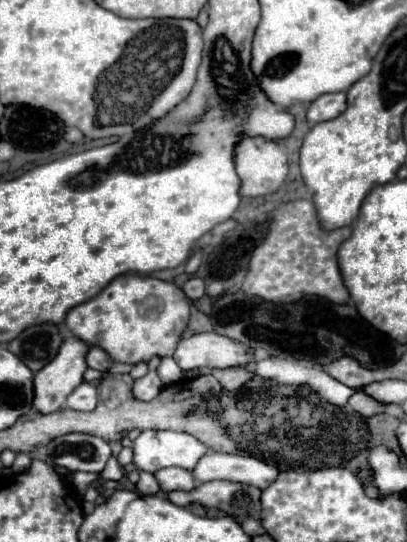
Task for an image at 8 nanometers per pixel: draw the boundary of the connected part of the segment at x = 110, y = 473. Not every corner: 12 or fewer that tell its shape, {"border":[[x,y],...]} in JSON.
{"border":[[111,456],[103,478],[119,480],[123,476],[123,468],[117,464],[117,458]]}

